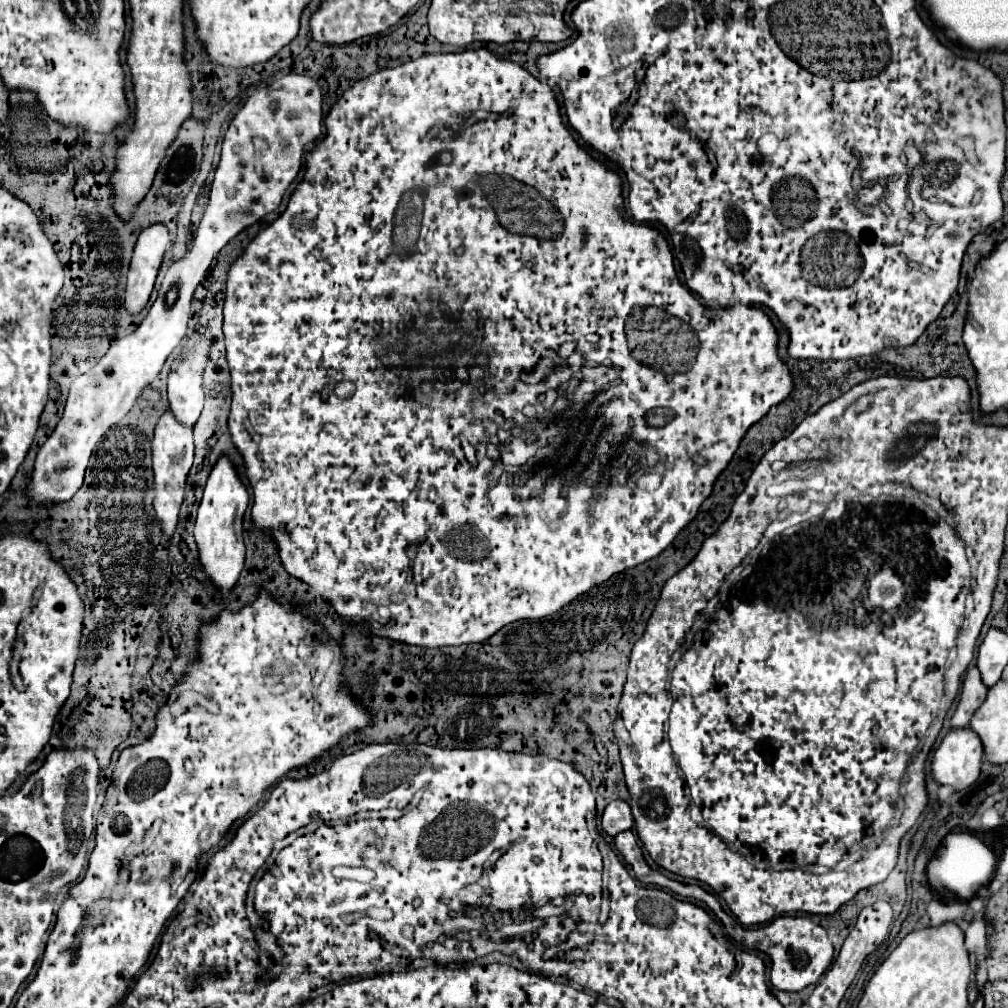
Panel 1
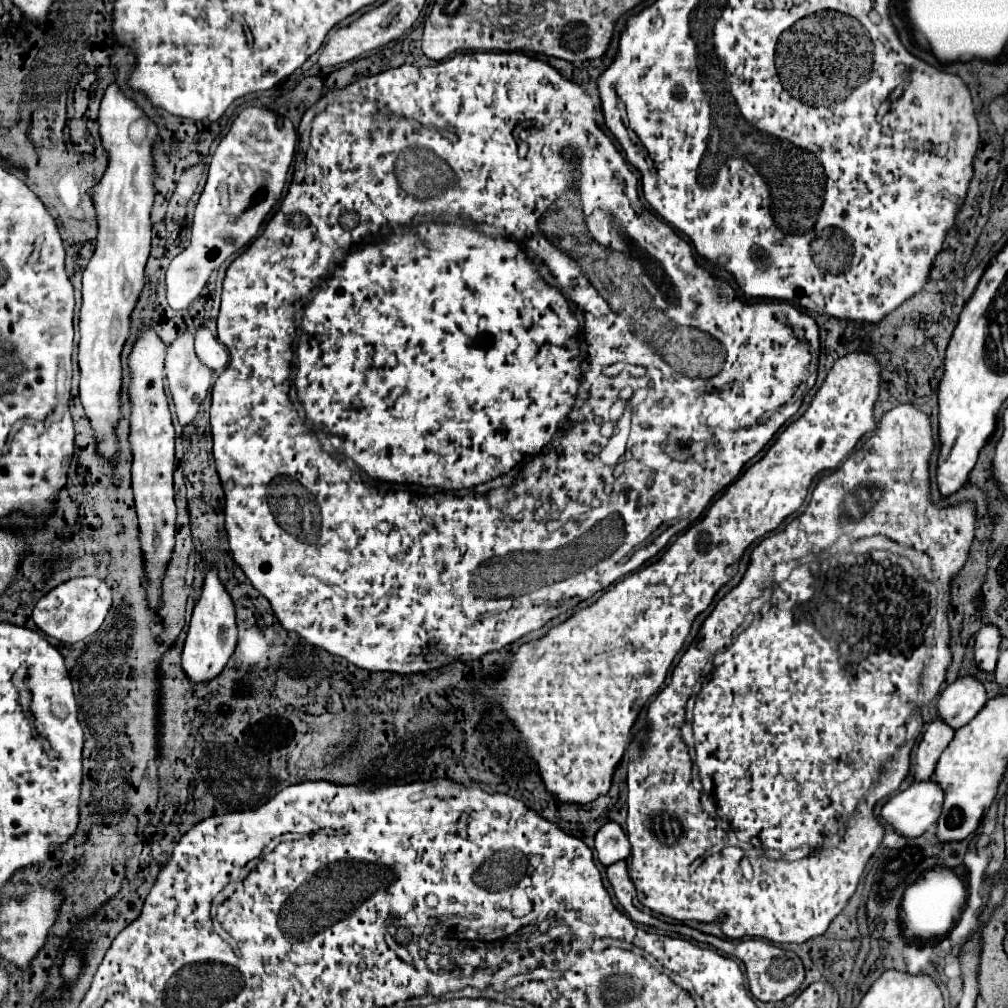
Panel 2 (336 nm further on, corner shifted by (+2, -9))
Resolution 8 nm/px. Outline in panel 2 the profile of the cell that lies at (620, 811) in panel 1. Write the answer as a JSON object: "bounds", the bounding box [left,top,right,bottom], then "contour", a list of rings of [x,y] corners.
{"bounds":[595,822,631,866],"contour":[[[609,822],[597,832],[595,850],[597,850],[599,862],[603,866],[611,866],[617,860],[627,860],[627,856],[631,854],[631,844],[625,832],[621,830],[621,826],[615,822]]]}

